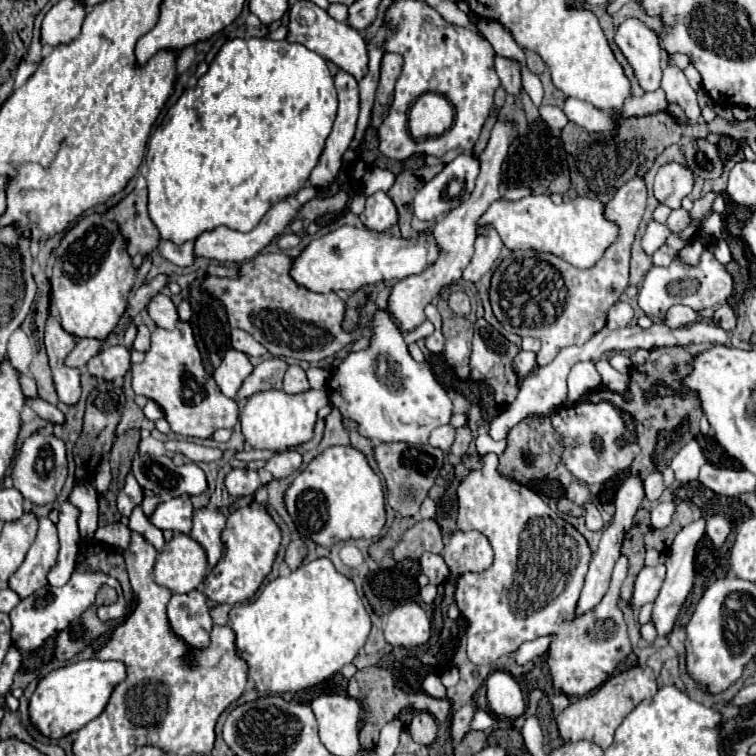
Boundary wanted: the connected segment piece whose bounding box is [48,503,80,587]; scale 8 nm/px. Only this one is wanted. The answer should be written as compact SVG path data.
M72 503L60 505L58 533L60 533L60 549L56 567L52 567L52 571L48 571L48 583L52 587L62 587L70 579L80 549L78 509Z

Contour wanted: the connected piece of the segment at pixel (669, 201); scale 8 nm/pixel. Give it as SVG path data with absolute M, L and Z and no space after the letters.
M666 163L658 169L654 179L654 195L660 203L680 209L680 201L692 191L694 175L688 171L688 165Z

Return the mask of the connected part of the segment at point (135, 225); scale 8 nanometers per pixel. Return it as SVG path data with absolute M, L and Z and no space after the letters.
M134 189L114 207L114 219L120 225L122 233L128 237L128 253L132 257L148 255L152 249L156 249L160 241L156 225L152 223L152 219L148 219L146 205L148 205L148 191Z

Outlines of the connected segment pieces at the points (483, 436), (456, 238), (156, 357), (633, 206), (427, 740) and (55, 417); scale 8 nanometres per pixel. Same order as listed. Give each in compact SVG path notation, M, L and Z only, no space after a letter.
M480 425L478 429L478 439L476 439L476 447L478 447L478 453L480 455L486 455L486 453L496 453L496 455L502 455L504 449L506 449L506 443L500 443L500 441L494 441L490 435L488 435L488 427L486 425Z
M498 121L494 125L494 129L492 129L488 147L480 155L480 175L476 179L476 189L472 191L472 195L464 203L460 203L460 207L452 209L434 227L434 237L436 237L436 241L440 245L440 251L442 251L440 259L430 269L426 269L424 273L420 273L416 277L414 275L406 277L406 279L398 281L392 287L392 291L388 295L388 307L384 311L390 315L390 319L396 319L400 323L402 331L414 331L416 327L420 327L426 321L424 307L440 293L442 287L446 287L450 283L456 283L462 277L462 271L468 267L468 263L470 263L470 259L474 255L474 239L478 237L476 235L476 223L478 223L480 215L484 215L484 211L500 197L500 193L498 193L500 171L502 171L502 163L504 163L504 159L508 155L510 137L512 137L512 125Z
M180 321L172 331L166 331L162 327L156 327L152 331L152 343L146 351L146 359L138 365L132 365L132 387L136 395L144 395L160 403L166 421L176 435L210 439L214 431L232 429L238 421L236 401L228 399L216 383L208 381L200 351L194 341L194 333L184 321Z
M644 177L630 179L616 191L606 207L606 217L620 225L620 237L606 249L604 257L594 267L578 269L556 255L536 251L512 251L500 261L490 285L490 303L496 319L506 331L520 337L538 337L542 343L542 349L536 353L536 369L528 375L536 375L538 369L546 367L562 347L582 345L606 325L610 307L620 299L628 285L630 247L644 209Z
M428 711L414 715L410 723L410 735L420 745L430 745L436 739L436 719Z
M26 399L26 405L44 421L50 421L52 425L64 425L64 415L58 407L46 403L44 399Z

